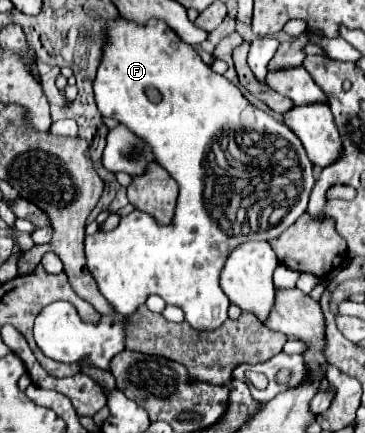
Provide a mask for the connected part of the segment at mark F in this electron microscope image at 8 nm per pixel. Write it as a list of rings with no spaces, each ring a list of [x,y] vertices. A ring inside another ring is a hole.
[[[125,19],[111,21],[107,29],[107,47],[103,47],[103,61],[93,91],[101,115],[117,119],[131,133],[143,139],[143,143],[151,147],[157,165],[179,183],[179,199],[169,225],[161,225],[155,217],[135,209],[121,217],[121,223],[113,231],[97,231],[83,241],[87,267],[97,281],[99,291],[111,305],[115,305],[119,317],[101,317],[97,325],[85,323],[79,319],[71,303],[57,301],[47,305],[35,319],[35,341],[47,357],[61,363],[77,363],[87,357],[85,365],[109,369],[109,361],[125,349],[121,325],[123,315],[133,313],[133,309],[143,305],[153,293],[163,297],[167,303],[181,307],[185,321],[191,327],[209,331],[217,329],[227,319],[229,309],[229,299],[219,287],[219,275],[227,255],[239,243],[271,241],[291,227],[307,209],[315,177],[313,163],[305,155],[299,137],[291,133],[285,123],[279,123],[269,113],[251,105],[229,79],[213,73],[211,67],[201,61],[197,51],[183,43],[163,21],[151,19],[145,25],[127,23]],[[149,89],[157,91],[157,101],[149,97]],[[213,145],[219,145],[219,149],[215,149],[217,153],[213,153]]]

